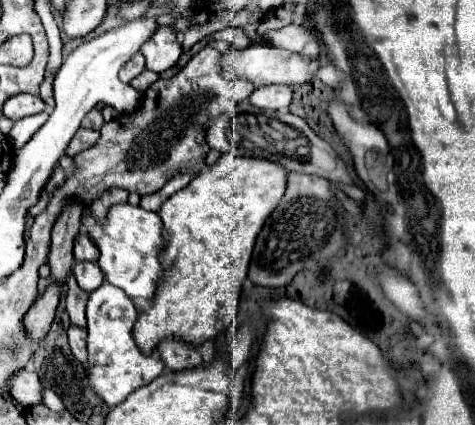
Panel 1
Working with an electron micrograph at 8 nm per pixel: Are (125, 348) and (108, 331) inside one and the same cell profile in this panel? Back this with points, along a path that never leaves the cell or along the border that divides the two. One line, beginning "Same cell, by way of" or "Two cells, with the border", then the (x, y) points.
Same cell, by way of (119, 337)

